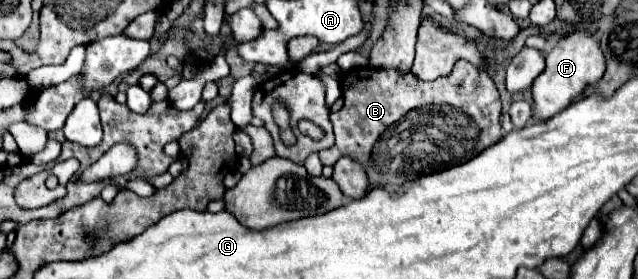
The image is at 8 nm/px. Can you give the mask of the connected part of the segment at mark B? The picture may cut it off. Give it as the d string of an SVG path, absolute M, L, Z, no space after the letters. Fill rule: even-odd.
M458 60L452 74L432 82L424 82L408 72L398 70L376 70L376 68L356 68L342 76L344 106L340 112L332 112L330 120L334 126L336 142L328 150L320 150L318 156L322 164L334 166L340 156L350 156L358 160L370 178L372 186L400 186L408 180L416 180L424 174L434 174L444 168L464 164L478 156L488 146L502 138L500 126L500 96L490 80L490 76L470 64L468 60Z

